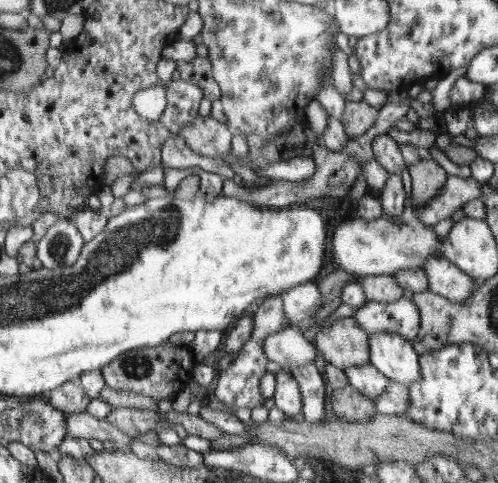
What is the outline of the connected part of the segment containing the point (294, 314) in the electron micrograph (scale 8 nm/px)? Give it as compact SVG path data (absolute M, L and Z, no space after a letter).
M305 282L294 286L280 296L282 302L285 303L286 315L294 325L299 325L303 320L310 318L316 310L319 310L323 302L323 296L320 289L317 288L317 282Z

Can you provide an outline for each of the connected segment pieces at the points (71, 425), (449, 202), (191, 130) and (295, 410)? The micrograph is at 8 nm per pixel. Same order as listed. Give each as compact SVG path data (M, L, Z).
M84 411L81 413L67 413L66 415L66 435L67 439L96 439L100 440L102 443L105 441L111 441L112 443L116 442L126 442L126 440L130 440L130 444L134 443L133 437L128 437L125 433L118 428L112 426L107 419L99 419L92 414L88 413L88 411Z
M448 175L444 187L440 189L438 197L432 197L432 201L420 205L412 206L416 218L426 224L435 225L438 221L451 217L454 212L460 210L469 200L482 197L482 183L470 176L462 178L460 176Z
M196 115L190 126L184 126L178 134L186 145L200 156L222 158L231 152L231 129L212 116Z
M287 370L276 372L276 389L270 401L271 405L277 406L284 414L297 418L302 410L302 394L298 382Z

